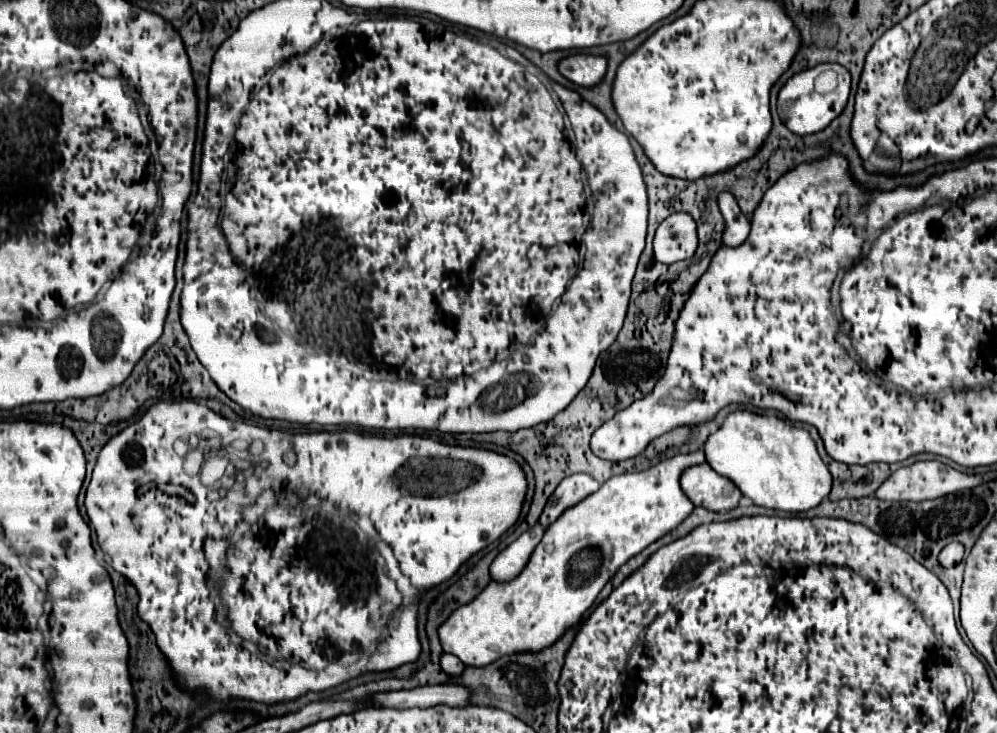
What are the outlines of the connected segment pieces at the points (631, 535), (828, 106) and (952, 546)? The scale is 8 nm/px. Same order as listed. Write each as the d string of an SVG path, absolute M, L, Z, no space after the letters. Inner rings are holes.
M698 450L664 460L644 472L614 476L604 482L598 492L586 496L584 502L580 500L578 504L566 508L564 514L546 528L528 564L514 580L490 580L484 592L450 614L450 618L438 628L442 650L458 656L468 666L486 666L488 662L500 658L500 654L512 654L512 650L540 650L544 646L550 646L560 634L564 634L568 626L574 626L580 620L580 614L584 614L584 610L594 604L598 592L622 564L642 552L648 544L674 530L692 512L694 504L682 492L678 480L684 468L702 462L704 452Z
M820 64L820 66L814 66L814 68L808 68L808 70L802 70L802 72L794 74L782 86L782 90L778 92L778 100L776 100L778 116L784 122L784 126L792 134L796 134L796 136L816 134L816 132L824 130L834 118L840 116L840 112L846 106L848 94L850 94L850 76L848 76L848 70L844 70L844 66L840 66L840 64ZM824 70L834 70L838 74L838 86L832 92L828 92L828 94L818 94L814 90L814 78L820 72L824 72Z
M950 542L950 544L944 546L944 550L940 552L938 560L940 560L942 566L948 568L948 566L958 564L958 562L962 560L962 556L964 556L964 546L960 546L960 542Z

